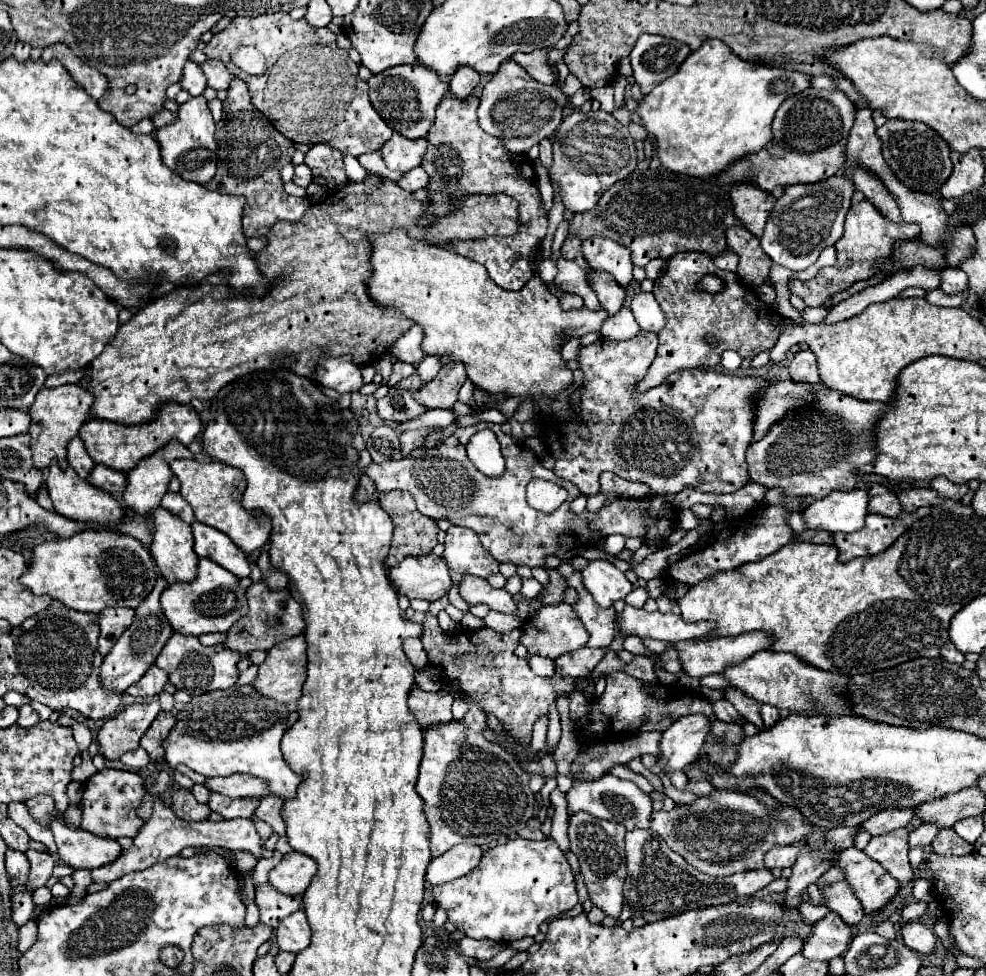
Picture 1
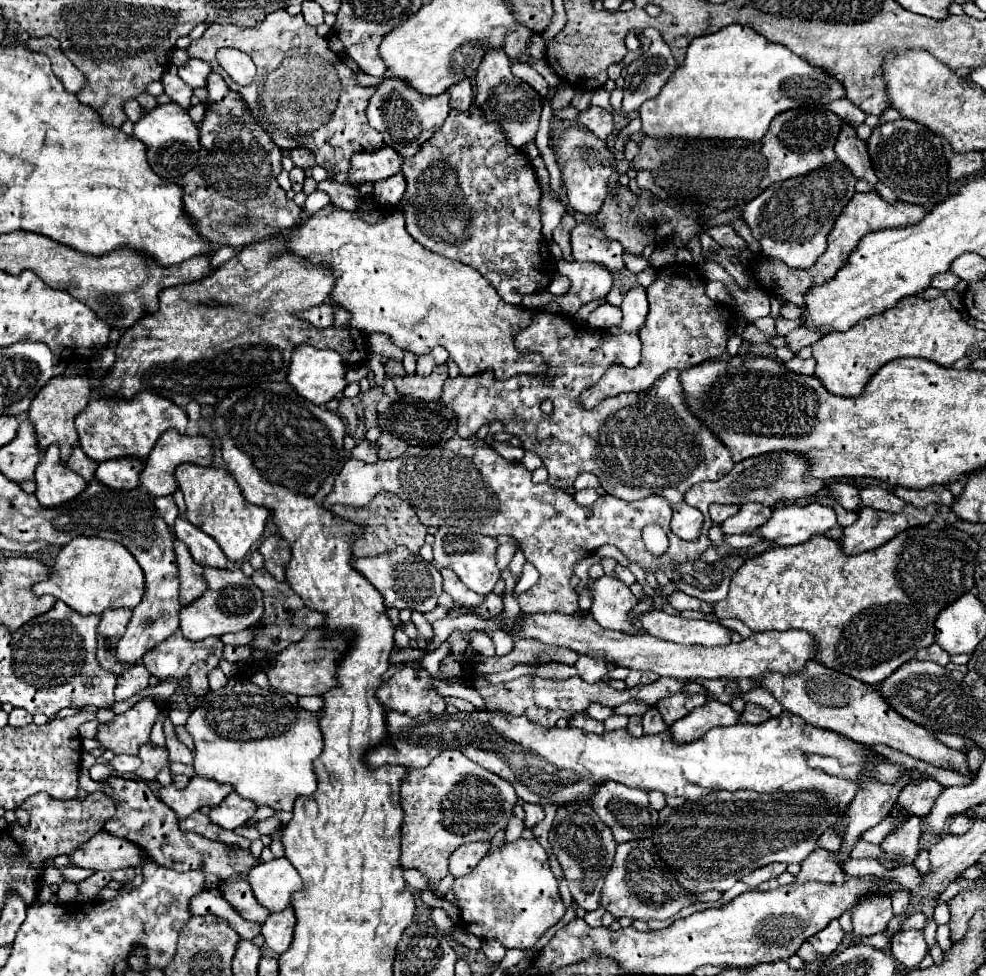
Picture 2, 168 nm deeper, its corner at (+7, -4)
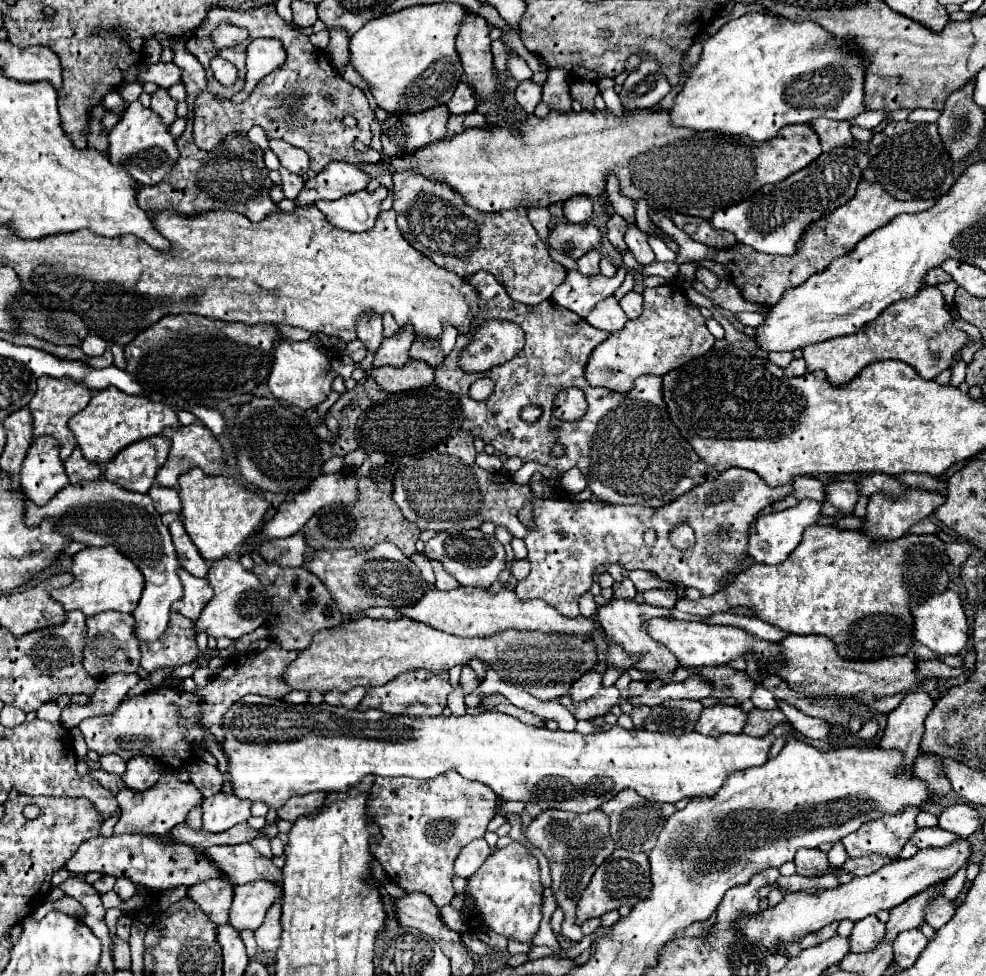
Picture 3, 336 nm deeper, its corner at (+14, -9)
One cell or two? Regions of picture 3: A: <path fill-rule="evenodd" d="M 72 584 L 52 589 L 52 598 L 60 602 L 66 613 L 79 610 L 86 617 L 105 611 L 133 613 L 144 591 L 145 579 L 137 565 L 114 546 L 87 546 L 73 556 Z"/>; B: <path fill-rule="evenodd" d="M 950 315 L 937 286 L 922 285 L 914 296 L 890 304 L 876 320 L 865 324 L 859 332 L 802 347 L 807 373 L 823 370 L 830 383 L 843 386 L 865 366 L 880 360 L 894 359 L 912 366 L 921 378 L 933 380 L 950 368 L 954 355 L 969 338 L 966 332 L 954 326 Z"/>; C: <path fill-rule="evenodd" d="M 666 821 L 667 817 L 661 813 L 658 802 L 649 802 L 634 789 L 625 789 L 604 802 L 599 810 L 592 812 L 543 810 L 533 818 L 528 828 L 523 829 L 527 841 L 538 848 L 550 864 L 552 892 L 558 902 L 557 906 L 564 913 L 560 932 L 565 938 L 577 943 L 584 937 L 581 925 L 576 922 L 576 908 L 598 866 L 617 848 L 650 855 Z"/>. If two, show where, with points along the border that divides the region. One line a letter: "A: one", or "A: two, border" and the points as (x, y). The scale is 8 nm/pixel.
A: one
B: one
C: two, border (599, 810), (603, 811), (608, 817), (609, 835), (617, 847)

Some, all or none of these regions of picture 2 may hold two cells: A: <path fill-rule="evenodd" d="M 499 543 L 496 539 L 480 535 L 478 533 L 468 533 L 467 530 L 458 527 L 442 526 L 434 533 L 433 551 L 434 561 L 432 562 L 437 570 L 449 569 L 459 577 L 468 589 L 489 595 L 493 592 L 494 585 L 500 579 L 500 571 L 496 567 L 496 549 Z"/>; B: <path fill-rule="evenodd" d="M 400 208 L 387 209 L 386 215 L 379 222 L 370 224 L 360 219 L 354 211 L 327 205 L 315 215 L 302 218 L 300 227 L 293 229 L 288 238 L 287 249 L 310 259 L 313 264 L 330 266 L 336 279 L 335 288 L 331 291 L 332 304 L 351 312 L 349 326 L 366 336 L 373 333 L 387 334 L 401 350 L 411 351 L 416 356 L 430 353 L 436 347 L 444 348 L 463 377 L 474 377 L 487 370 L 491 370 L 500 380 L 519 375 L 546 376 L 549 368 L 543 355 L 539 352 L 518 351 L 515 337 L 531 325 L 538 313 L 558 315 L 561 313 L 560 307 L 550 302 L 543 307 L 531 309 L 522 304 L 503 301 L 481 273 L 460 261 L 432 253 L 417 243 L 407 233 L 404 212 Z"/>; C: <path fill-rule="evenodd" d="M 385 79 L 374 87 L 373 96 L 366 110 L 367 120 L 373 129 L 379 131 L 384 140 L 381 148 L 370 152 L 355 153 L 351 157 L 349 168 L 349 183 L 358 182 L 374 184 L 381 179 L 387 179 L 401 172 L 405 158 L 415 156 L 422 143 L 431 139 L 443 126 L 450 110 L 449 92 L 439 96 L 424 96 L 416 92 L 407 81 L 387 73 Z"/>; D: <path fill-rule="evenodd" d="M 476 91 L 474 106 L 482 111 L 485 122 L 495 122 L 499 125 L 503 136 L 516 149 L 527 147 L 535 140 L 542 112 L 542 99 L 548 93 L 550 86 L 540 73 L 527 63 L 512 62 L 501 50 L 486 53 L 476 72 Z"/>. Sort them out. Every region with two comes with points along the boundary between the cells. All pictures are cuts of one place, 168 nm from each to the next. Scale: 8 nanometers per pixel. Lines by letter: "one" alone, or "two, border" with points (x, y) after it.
A: one
B: one
C: two, border (384, 145), (391, 146), (404, 158)
D: two, border (512, 62), (510, 64), (511, 71), (518, 78), (524, 80), (542, 98)

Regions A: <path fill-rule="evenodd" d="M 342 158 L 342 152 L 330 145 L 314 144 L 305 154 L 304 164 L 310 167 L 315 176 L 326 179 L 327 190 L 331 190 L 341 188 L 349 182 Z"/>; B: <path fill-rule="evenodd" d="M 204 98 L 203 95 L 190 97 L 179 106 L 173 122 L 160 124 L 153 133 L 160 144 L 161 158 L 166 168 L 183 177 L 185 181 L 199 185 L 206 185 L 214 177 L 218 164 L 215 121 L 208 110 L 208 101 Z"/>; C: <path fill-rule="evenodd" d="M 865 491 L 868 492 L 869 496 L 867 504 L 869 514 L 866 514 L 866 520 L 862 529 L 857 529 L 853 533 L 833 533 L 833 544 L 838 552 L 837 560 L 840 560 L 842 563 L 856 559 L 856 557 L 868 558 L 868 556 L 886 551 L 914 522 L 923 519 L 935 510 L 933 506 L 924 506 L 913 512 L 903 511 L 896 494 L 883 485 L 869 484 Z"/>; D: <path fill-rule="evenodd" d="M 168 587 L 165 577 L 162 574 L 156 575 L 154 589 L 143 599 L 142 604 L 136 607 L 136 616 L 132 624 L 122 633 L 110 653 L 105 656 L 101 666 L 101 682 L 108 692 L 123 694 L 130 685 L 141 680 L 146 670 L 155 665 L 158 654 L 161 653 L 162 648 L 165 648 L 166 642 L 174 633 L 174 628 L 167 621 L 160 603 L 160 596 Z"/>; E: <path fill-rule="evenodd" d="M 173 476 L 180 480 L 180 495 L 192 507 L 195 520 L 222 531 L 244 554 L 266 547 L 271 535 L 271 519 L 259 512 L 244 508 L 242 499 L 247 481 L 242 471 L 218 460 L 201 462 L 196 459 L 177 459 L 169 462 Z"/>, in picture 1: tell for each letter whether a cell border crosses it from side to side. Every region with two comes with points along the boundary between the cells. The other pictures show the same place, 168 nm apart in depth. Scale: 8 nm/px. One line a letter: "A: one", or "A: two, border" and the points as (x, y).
A: one
B: one
C: two, border (902, 511), (893, 517), (874, 511), (869, 512)
D: one
E: one

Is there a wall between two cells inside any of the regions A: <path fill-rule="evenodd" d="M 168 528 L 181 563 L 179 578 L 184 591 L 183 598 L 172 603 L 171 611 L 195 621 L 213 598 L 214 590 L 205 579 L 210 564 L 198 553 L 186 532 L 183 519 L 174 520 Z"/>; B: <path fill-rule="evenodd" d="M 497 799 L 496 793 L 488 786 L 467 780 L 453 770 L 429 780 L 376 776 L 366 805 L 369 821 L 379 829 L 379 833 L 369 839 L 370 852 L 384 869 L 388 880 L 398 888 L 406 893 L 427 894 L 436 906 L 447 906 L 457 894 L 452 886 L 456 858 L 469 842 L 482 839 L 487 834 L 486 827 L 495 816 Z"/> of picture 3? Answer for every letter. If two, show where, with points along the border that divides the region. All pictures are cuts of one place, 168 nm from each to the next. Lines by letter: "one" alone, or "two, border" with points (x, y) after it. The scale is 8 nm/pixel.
A: two, border (182, 568), (193, 574), (204, 579)
B: one

